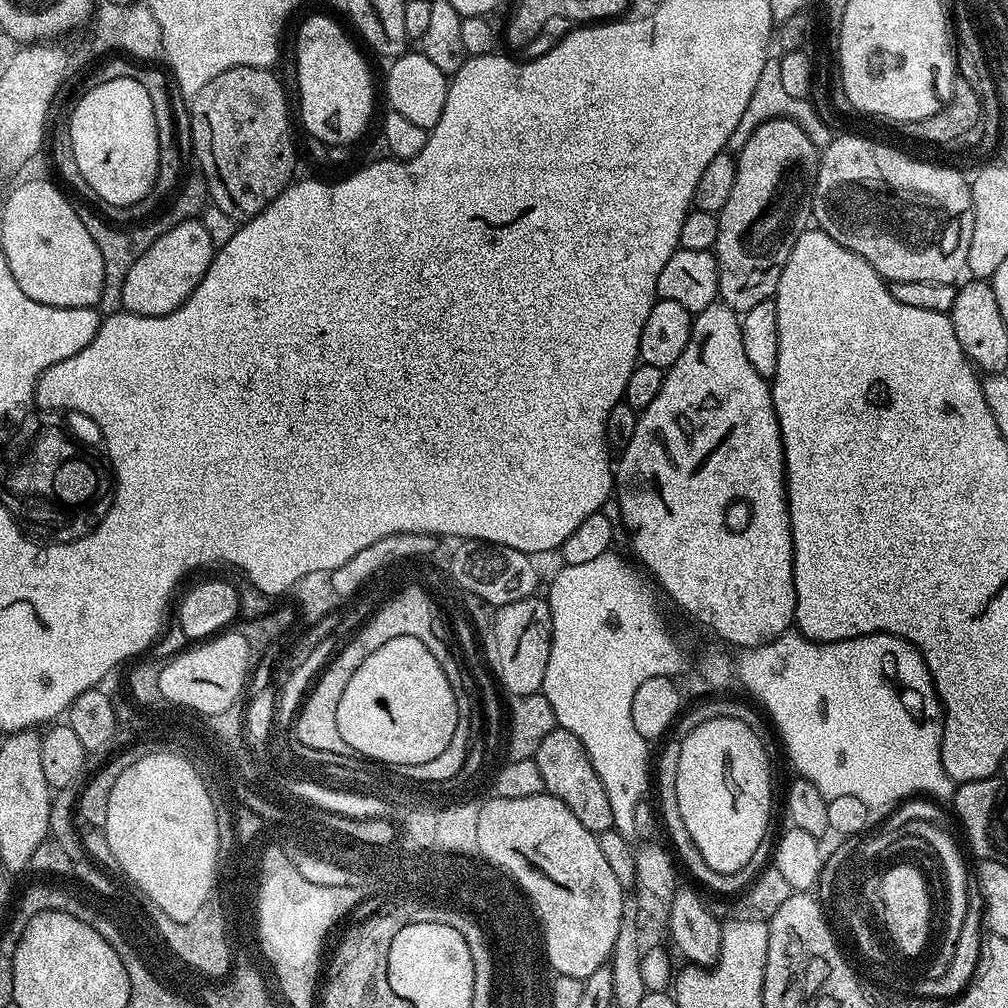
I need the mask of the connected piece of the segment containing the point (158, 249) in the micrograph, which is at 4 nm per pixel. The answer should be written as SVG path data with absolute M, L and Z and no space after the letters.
M199 219L187 220L166 230L166 234L159 236L150 246L150 250L146 250L146 254L142 254L142 258L138 258L134 266L130 266L130 274L126 274L126 282L122 282L121 309L139 316L165 316L178 310L178 306L182 306L186 298L194 294L206 270L212 267L213 255L214 246L210 242L210 234L206 234L206 226Z

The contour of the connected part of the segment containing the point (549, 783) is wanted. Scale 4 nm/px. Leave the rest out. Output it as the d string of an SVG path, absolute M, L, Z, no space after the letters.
M556 727L553 732L542 738L542 746L538 746L535 757L538 770L542 774L544 791L549 796L558 798L586 826L586 830L597 834L613 831L614 810L610 810L610 798L606 798L606 786L602 786L602 778L598 778L598 770L590 762L586 754L586 746L570 734L570 730Z

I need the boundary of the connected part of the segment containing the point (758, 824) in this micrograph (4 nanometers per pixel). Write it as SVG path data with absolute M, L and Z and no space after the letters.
M710 718L710 722L702 722L702 726L694 726L690 734L680 741L680 753L678 754L678 778L676 779L676 789L678 790L678 814L682 814L682 822L686 822L686 830L694 842L696 852L702 854L702 858L707 858L711 862L712 868L724 868L740 865L746 858L746 854L757 849L768 833L768 823L772 820L772 764L768 761L768 752L764 749L765 741L746 722L738 718Z

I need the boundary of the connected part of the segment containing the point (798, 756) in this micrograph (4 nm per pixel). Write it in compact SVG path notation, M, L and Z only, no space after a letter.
M785 634L757 648L745 648L739 655L734 660L739 683L741 680L748 687L774 728L776 723L784 748L800 771L797 773L818 786L825 798L836 792L848 792L852 772L880 768L880 772L892 772L892 801L896 805L915 792L929 792L936 800L953 799L954 782L942 766L944 707L932 685L926 662L907 640L873 634L818 644L799 634Z

